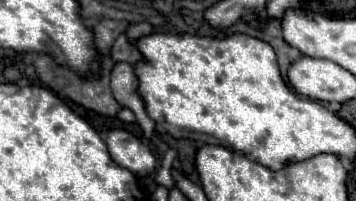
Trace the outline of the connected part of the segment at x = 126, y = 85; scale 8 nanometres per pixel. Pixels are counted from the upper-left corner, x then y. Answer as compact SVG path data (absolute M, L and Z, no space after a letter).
M119 62L111 68L111 88L117 102L121 102L125 108L131 108L135 112L144 137L150 139L154 132L155 122L145 114L143 102L141 98L137 98L137 92L135 92L137 80L135 80L133 66L129 62Z

